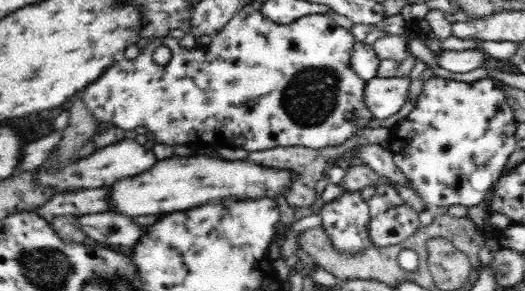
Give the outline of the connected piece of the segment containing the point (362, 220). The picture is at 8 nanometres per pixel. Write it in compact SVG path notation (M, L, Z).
M348 191L332 202L319 203L317 211L320 213L324 233L329 237L333 248L345 256L358 256L364 250L374 248L370 239L370 213L369 206L359 191Z

